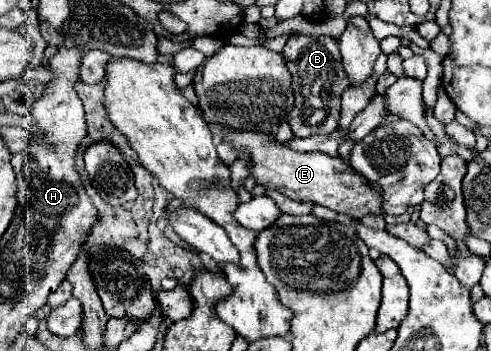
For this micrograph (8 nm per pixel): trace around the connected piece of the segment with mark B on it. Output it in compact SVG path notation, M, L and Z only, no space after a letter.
M290 35L284 45L284 59L292 73L294 109L288 113L288 123L296 137L328 135L340 121L340 95L348 79L342 69L338 41L334 37L306 37Z

